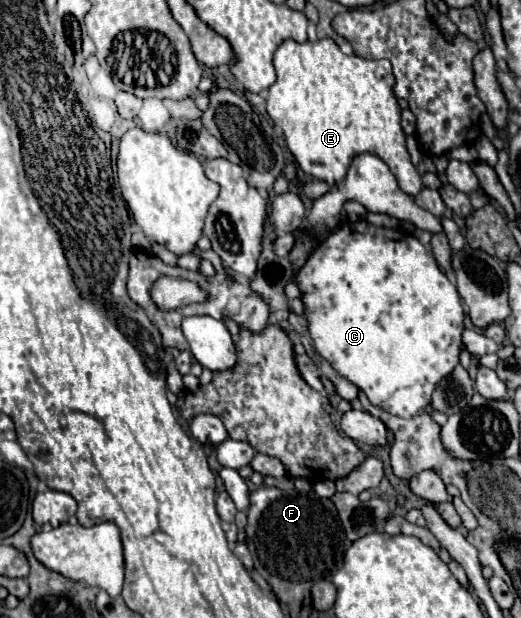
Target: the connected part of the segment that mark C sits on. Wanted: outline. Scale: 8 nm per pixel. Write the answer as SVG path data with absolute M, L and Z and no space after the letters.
M358 221L358 223L342 223L334 233L330 233L312 253L312 257L308 259L308 263L300 269L298 273L298 285L304 291L304 317L308 319L308 331L310 337L314 341L316 351L320 353L320 357L328 359L330 365L348 381L352 381L356 387L360 387L372 405L382 407L384 411L398 415L398 417L414 417L416 413L424 411L430 407L430 397L434 387L452 373L452 369L458 363L458 353L462 349L462 331L464 331L464 311L462 311L462 301L460 295L456 291L456 285L452 285L448 281L448 277L438 269L438 263L434 259L434 255L412 235L400 233L396 229L382 229L382 227L374 227L366 221Z

